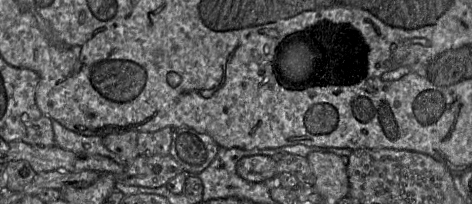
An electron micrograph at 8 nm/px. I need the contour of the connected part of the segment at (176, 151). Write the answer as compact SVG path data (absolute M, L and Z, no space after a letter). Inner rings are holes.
M189 127L173 129L169 154L187 174L199 174L214 160L218 144Z

